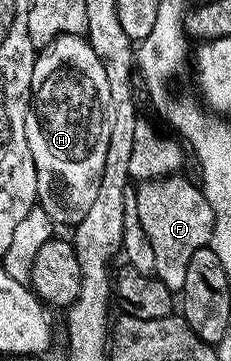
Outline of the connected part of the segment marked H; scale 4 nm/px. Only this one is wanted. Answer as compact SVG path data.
M60 35L37 54L32 74L32 102L28 104L26 137L34 157L38 177L39 206L57 224L76 225L90 210L98 194L99 182L106 165L107 146L110 145L112 117L110 114L109 82L102 62L94 53L87 38L79 35Z

